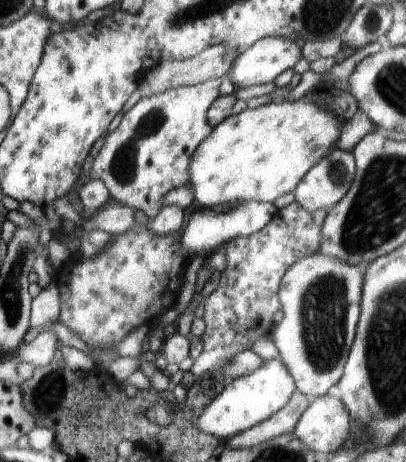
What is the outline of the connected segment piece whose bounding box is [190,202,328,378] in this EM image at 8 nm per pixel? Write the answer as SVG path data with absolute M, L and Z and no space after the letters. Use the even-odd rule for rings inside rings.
M292 202L278 210L260 232L229 240L222 246L225 247L225 269L216 275L200 309L205 325L201 336L204 346L190 368L194 376L218 374L234 354L250 350L256 340L272 332L275 324L272 316L282 308L279 301L282 278L292 264L319 252L327 211L310 212L298 202Z

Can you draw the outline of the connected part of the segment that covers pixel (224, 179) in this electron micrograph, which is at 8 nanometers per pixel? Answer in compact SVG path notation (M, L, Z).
M306 98L271 102L253 109L248 107L239 114L230 115L213 128L191 160L189 186L194 194L194 207L211 210L219 206L225 213L236 202L274 203L283 194L294 192L307 172L328 154L338 140L341 128L342 122L336 114L325 111L320 104Z

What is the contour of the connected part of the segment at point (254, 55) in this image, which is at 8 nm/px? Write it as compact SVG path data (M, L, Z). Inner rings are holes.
M266 37L238 54L229 79L236 89L268 84L268 82L274 82L274 79L286 70L292 69L301 57L301 48L294 41L280 37Z

